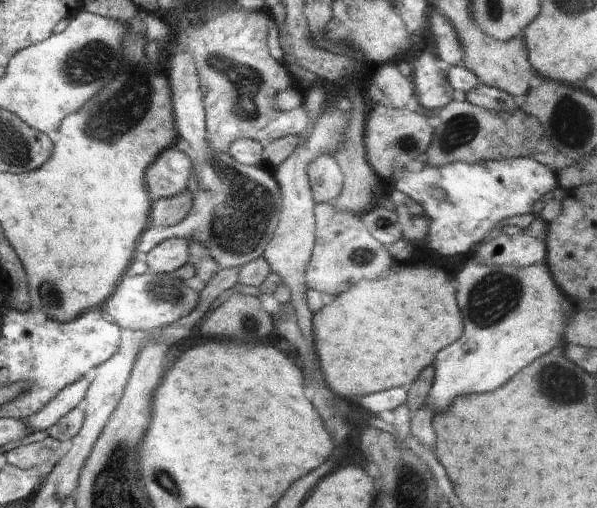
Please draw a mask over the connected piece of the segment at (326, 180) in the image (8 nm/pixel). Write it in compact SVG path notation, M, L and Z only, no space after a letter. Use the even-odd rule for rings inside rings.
M329 155L316 156L307 166L307 177L316 205L331 201L343 189L344 175L341 167Z

